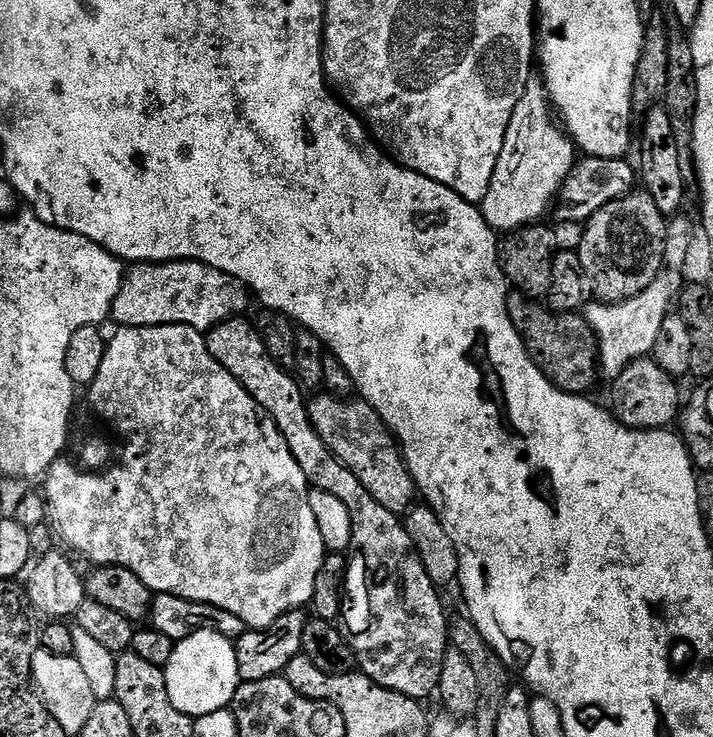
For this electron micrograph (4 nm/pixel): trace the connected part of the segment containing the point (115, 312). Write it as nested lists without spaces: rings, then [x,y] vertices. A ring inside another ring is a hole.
[[[177,260],[170,264],[133,263],[125,271],[124,281],[118,290],[118,298],[114,298],[111,319],[117,320],[120,328],[149,328],[163,324],[185,324],[197,328],[202,333],[209,333],[222,322],[245,315],[250,293],[238,278],[226,274],[222,270],[214,270],[210,266],[200,264],[197,260]]]

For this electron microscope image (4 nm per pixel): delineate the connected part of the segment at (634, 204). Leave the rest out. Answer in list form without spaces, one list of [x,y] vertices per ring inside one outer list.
[[[634,190],[602,206],[589,218],[583,225],[584,237],[578,251],[597,301],[620,304],[653,284],[664,268],[667,226],[668,220],[654,206],[654,198],[643,190]]]

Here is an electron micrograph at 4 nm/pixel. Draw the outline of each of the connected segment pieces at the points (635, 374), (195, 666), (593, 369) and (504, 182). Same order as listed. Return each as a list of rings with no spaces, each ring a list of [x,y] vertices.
[[[641,358],[630,362],[611,381],[614,415],[628,428],[654,430],[667,429],[677,423],[682,411],[682,395],[677,381],[658,362],[651,358]]]
[[[198,630],[191,632],[184,640],[175,641],[175,648],[170,654],[170,660],[163,669],[166,678],[166,690],[170,694],[170,702],[174,702],[174,710],[182,710],[182,714],[193,718],[214,714],[218,710],[228,708],[232,703],[236,689],[242,683],[238,674],[235,643],[214,630]]]
[[[515,290],[508,294],[508,317],[510,322],[518,330],[530,358],[546,374],[546,378],[563,392],[574,392],[577,394],[587,393],[587,388],[592,388],[596,384],[596,372],[598,376],[598,341],[596,333],[593,332],[587,319],[583,315],[575,312],[561,312],[553,314],[543,303],[533,302],[523,292]]]
[[[533,78],[514,106],[506,138],[502,142],[502,154],[498,154],[498,166],[490,178],[490,186],[478,207],[493,230],[507,234],[535,225],[544,215],[549,215],[560,187],[572,172],[578,159],[578,149],[572,143],[554,115],[544,81]]]

